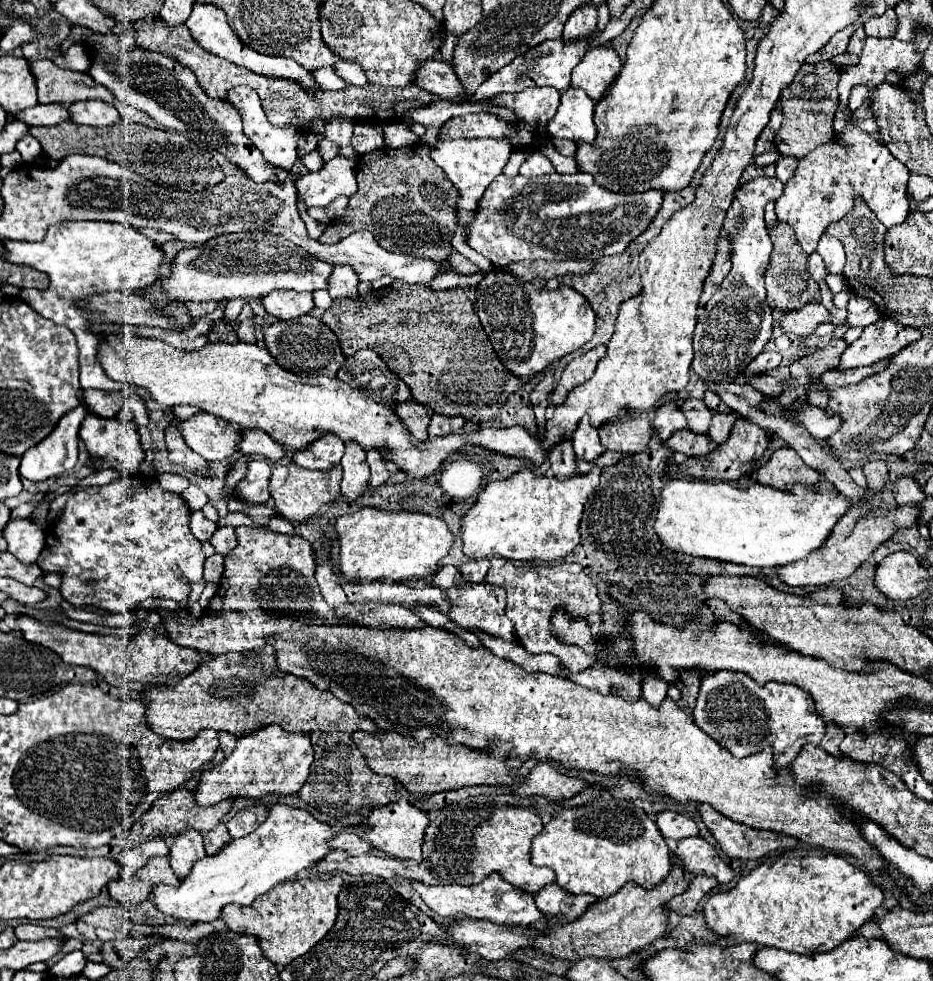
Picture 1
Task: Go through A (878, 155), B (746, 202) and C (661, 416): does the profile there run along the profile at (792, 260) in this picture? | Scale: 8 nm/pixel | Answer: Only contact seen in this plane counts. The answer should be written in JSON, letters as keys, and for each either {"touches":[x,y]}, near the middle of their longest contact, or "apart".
{"A":{"touches":[794,236]},"B":{"touches":[766,269]},"C":"apart"}

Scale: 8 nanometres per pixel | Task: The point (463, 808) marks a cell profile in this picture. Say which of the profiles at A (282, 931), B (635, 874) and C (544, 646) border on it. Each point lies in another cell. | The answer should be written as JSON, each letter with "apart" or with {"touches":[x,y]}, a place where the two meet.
{"A":"apart","B":{"touches":[540,865]},"C":"apart"}

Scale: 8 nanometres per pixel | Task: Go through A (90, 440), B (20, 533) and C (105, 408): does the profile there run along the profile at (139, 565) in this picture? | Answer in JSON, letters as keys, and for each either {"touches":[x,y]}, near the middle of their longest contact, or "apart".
{"A":{"touches":[131,474]},"B":{"touches":[43,544]},"C":"apart"}

